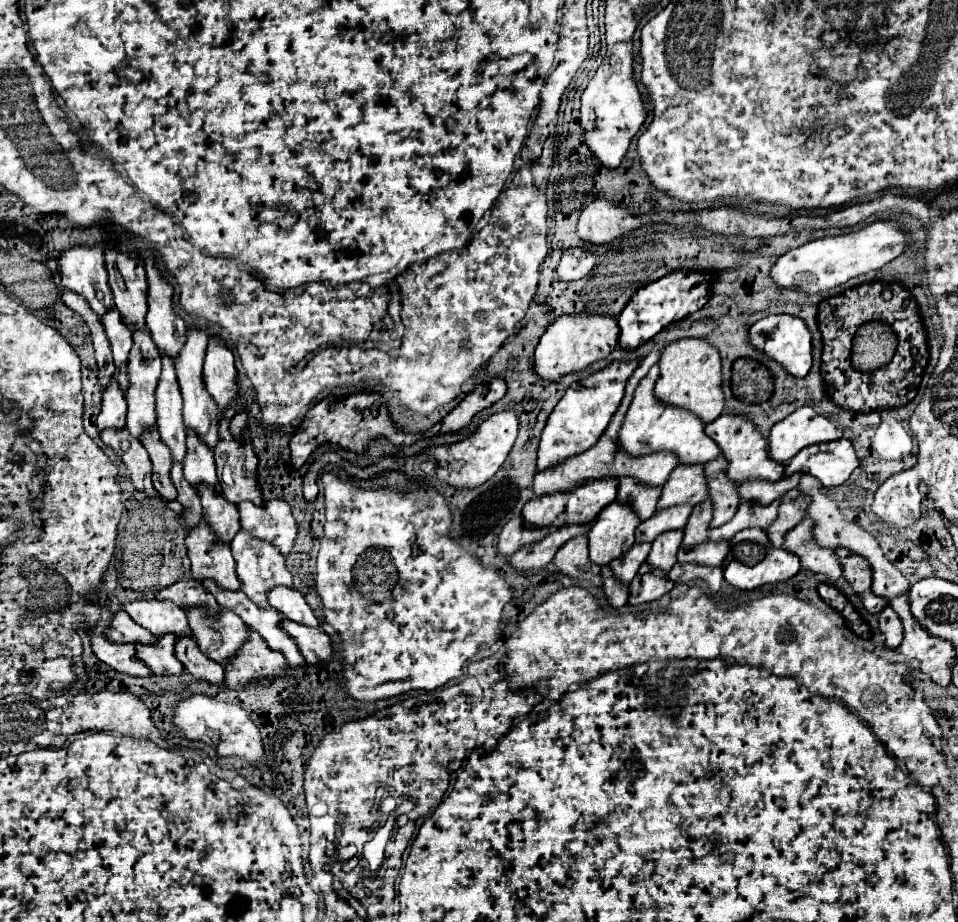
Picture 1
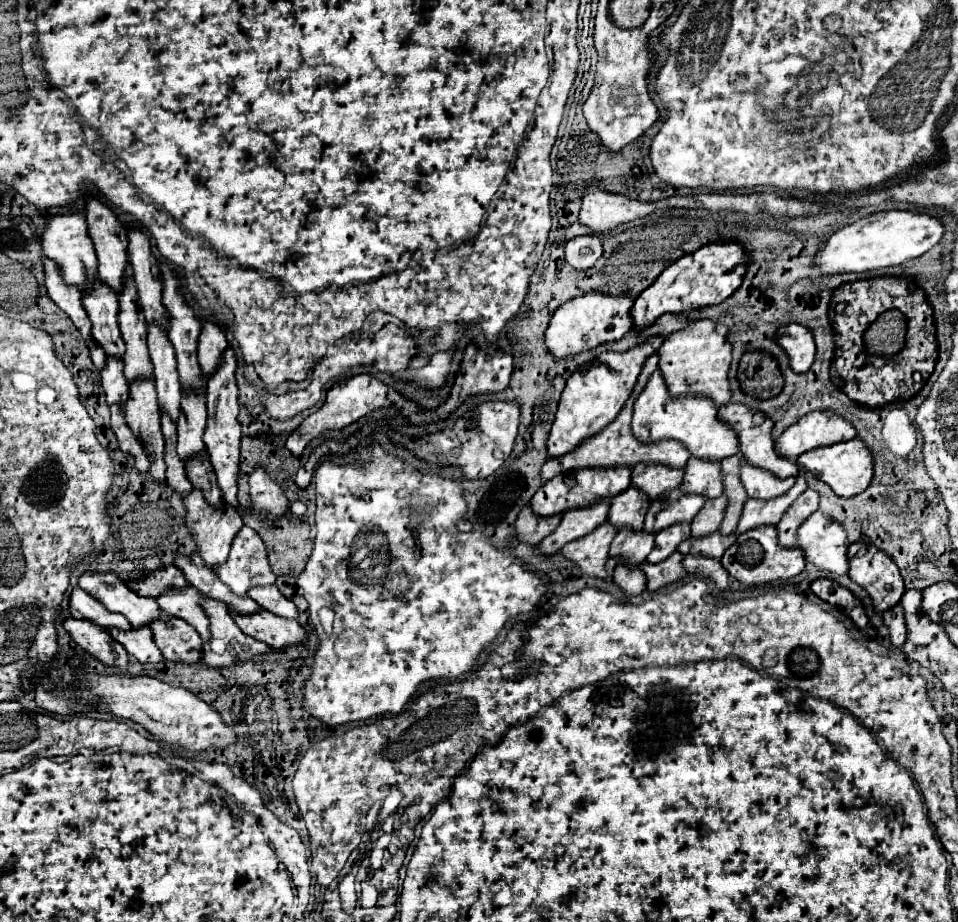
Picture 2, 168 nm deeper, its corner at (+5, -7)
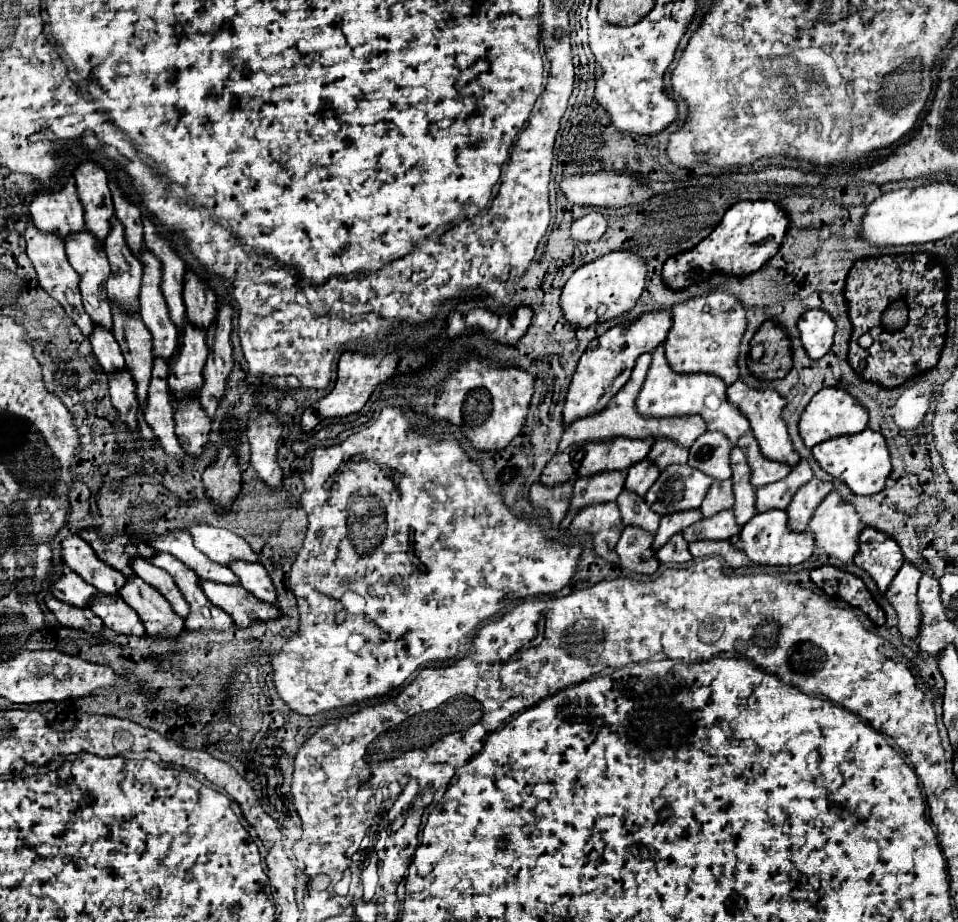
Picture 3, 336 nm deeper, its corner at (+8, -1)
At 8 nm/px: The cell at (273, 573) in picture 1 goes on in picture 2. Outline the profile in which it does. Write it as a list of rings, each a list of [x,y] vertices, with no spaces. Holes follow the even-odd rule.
[[[242,527],[230,547],[228,559],[216,567],[220,581],[224,581],[236,595],[246,595],[250,587],[272,585],[276,575],[268,565],[266,545],[250,527]]]

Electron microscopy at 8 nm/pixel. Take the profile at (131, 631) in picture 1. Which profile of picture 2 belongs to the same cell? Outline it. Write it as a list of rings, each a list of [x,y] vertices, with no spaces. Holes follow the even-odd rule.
[[[74,587],[70,595],[70,613],[74,619],[88,619],[92,623],[98,623],[102,627],[120,627],[120,629],[130,629],[130,623],[126,621],[124,615],[112,613],[100,605],[100,601],[92,599],[84,589]]]

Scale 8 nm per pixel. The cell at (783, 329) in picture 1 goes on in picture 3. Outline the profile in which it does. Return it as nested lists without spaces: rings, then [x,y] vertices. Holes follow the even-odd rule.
[[[809,309],[799,317],[799,333],[801,333],[801,343],[811,359],[821,359],[829,347],[833,345],[833,335],[835,335],[835,323],[833,319],[821,311],[821,309]]]

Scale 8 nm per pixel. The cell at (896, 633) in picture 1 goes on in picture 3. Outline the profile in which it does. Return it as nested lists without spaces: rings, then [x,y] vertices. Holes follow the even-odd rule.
[[[903,563],[897,577],[891,581],[885,599],[897,611],[897,627],[903,637],[915,639],[919,613],[917,613],[917,581],[921,579],[921,571],[913,567],[913,563]]]

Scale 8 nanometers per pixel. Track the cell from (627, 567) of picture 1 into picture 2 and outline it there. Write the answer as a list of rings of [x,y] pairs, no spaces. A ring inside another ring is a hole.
[[[620,527],[612,541],[610,557],[626,559],[626,563],[644,563],[654,547],[654,535],[646,535],[642,529],[634,531],[630,527]]]

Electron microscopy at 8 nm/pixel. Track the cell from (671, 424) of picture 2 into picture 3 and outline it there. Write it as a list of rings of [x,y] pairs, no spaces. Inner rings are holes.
[[[659,345],[653,351],[653,363],[649,367],[649,373],[645,377],[643,389],[635,401],[637,413],[641,417],[653,417],[653,419],[665,419],[665,417],[687,417],[691,413],[699,413],[705,419],[707,431],[719,431],[723,433],[731,445],[737,445],[737,439],[749,431],[749,421],[745,419],[739,409],[735,409],[725,395],[725,383],[715,375],[695,373],[695,375],[677,375],[667,367],[663,347]]]

